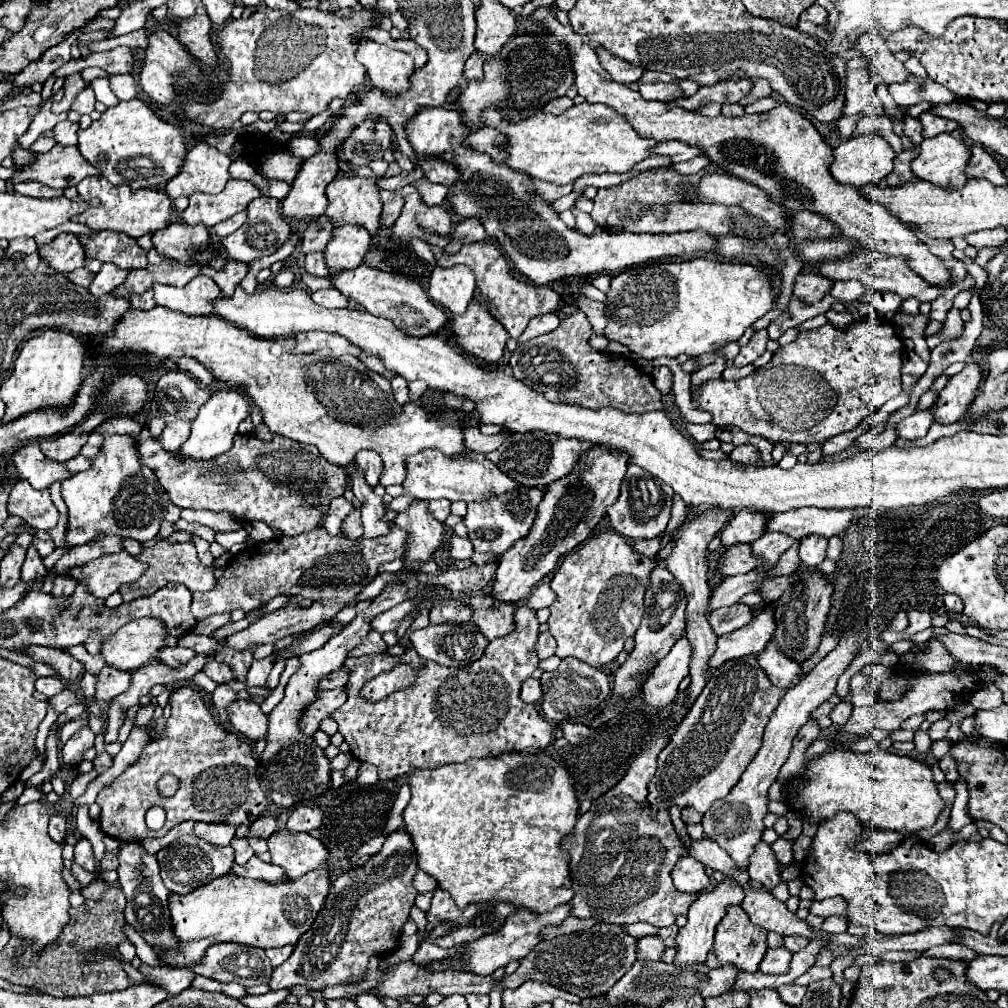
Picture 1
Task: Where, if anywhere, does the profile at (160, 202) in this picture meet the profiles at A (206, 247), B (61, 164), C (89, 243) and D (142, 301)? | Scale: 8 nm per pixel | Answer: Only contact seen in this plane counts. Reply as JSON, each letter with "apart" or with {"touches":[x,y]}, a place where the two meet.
{"A":{"touches":[166,226]},"B":{"touches":[86,177]},"C":{"touches":[115,232]},"D":"apart"}

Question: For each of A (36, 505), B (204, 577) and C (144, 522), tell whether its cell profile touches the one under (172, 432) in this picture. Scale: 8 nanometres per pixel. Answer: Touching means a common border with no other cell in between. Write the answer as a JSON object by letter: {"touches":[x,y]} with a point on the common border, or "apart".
{"A":"apart","B":"apart","C":"apart"}

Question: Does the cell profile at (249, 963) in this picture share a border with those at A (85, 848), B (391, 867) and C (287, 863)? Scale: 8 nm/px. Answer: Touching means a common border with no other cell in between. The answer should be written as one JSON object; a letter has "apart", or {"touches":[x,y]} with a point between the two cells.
{"A":"apart","B":{"touches":[270,975]},"C":"apart"}

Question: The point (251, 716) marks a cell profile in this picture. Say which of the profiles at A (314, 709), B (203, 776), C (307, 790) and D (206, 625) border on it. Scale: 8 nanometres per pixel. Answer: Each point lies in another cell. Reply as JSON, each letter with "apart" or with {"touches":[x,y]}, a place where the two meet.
{"A":"apart","B":{"touches":[242,735]},"C":{"touches":[267,727]},"D":"apart"}

